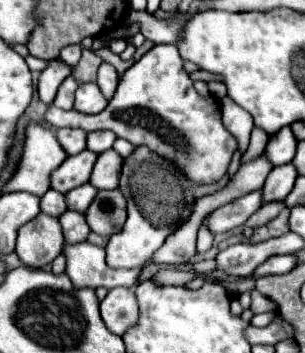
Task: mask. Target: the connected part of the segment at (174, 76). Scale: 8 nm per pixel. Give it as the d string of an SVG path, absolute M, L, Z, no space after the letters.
M158 44L124 72L114 98L100 114L86 116L74 110L60 110L52 104L46 112L46 122L52 128L82 128L84 132L110 130L118 138L136 146L146 144L152 152L166 156L190 176L192 184L212 184L226 174L230 158L238 148L234 136L222 126L220 116L218 98L202 98L194 90L178 48Z

